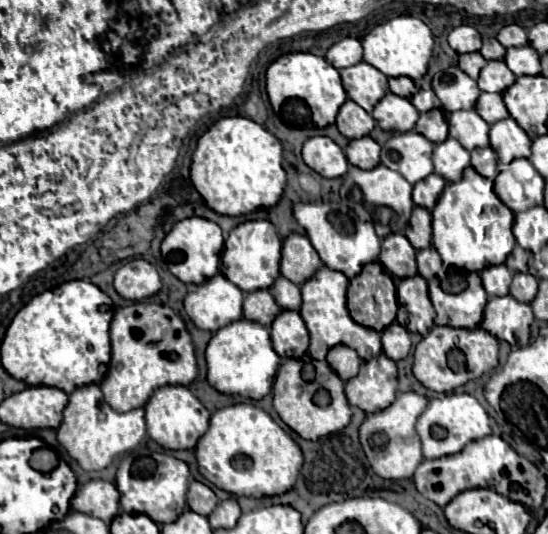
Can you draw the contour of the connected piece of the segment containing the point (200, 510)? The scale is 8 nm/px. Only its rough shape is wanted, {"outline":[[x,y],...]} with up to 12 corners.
{"outline":[[191,482],[187,502],[193,512],[207,516],[217,506],[209,486]]}

